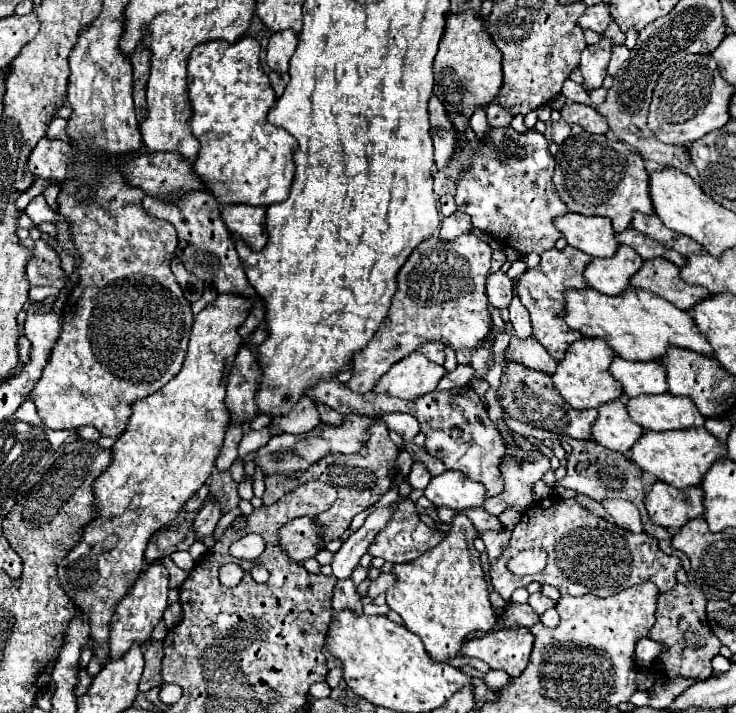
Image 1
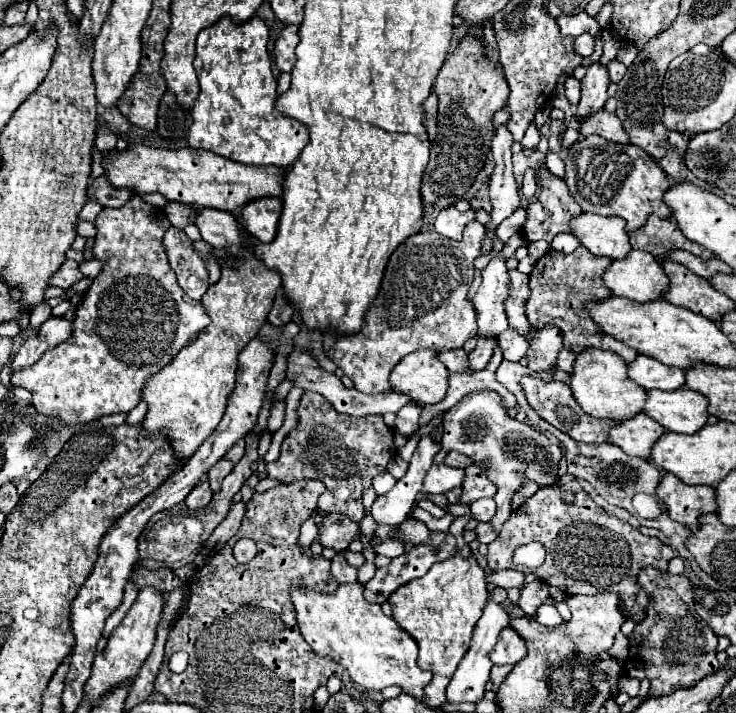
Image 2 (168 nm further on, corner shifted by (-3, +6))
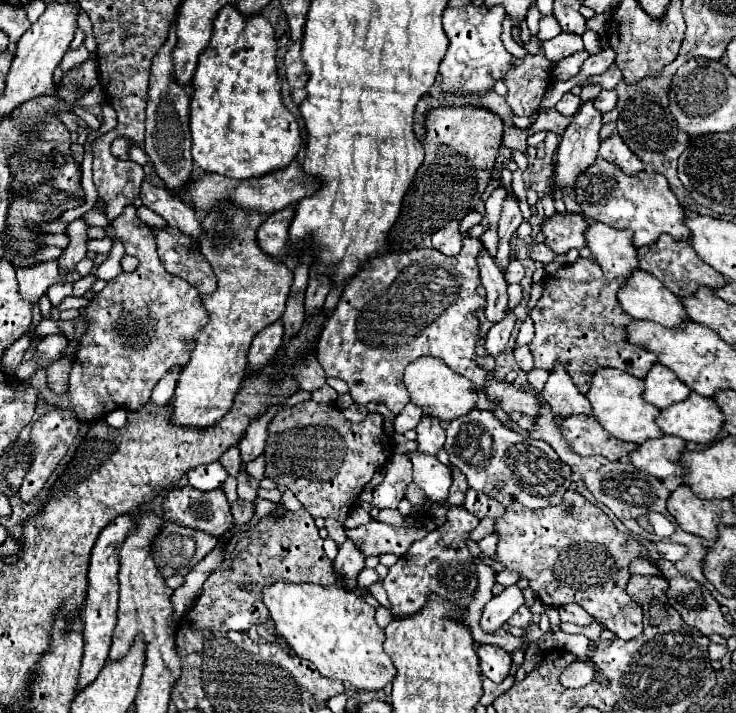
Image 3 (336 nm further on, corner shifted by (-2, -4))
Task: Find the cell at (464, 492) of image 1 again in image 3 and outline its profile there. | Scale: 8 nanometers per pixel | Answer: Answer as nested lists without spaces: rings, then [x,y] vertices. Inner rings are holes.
[[[420,452],[410,454],[414,464],[414,482],[424,490],[428,500],[442,502],[448,498],[452,484],[452,472],[436,456],[426,456]]]

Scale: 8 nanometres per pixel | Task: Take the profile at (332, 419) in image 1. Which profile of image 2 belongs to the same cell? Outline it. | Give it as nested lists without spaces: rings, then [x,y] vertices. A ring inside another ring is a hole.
[[[303,392],[297,408],[297,426],[285,436],[281,444],[281,456],[267,464],[269,478],[281,482],[295,482],[303,478],[321,480],[325,492],[319,496],[321,512],[339,512],[355,522],[361,522],[365,508],[361,504],[361,492],[371,486],[371,480],[385,472],[387,462],[397,454],[393,444],[393,430],[381,416],[353,418],[339,414],[321,394]]]

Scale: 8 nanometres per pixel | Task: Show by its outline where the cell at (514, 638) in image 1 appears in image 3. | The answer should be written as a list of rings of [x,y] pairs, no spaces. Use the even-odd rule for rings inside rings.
[[[478,646],[478,658],[480,658],[480,668],[486,678],[492,682],[502,682],[512,668],[512,656],[504,652],[502,648],[496,646]]]

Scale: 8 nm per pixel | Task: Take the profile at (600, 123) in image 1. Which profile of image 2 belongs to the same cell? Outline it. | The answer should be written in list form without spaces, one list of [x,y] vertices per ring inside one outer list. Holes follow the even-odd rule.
[[[599,110],[597,114],[593,114],[593,118],[585,120],[579,124],[579,132],[583,138],[597,134],[607,138],[609,142],[619,142],[619,144],[631,144],[621,120],[615,114],[609,114],[605,110]]]

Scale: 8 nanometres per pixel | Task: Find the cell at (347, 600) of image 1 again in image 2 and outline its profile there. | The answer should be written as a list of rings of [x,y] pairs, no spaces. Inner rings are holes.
[[[341,552],[335,554],[333,558],[333,566],[331,566],[331,574],[339,584],[347,584],[347,582],[357,582],[357,568],[349,566],[345,556]]]

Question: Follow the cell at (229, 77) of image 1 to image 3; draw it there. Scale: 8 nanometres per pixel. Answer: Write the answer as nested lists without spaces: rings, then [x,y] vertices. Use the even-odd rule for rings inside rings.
[[[224,6],[214,20],[212,38],[198,58],[192,86],[192,158],[202,170],[246,180],[282,170],[296,160],[302,148],[300,128],[280,98],[276,40],[264,16],[242,16],[234,6]]]

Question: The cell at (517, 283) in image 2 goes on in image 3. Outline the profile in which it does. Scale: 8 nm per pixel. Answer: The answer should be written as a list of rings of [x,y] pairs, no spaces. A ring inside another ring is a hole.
[[[524,344],[524,346],[514,346],[514,358],[516,358],[516,364],[518,364],[524,372],[528,372],[528,370],[534,368],[534,366],[532,366],[532,352],[530,352],[528,344]]]

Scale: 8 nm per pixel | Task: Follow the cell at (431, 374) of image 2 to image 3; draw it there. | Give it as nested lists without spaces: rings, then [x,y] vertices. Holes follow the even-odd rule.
[[[422,356],[410,362],[406,366],[404,386],[410,394],[410,402],[418,404],[424,410],[424,414],[446,420],[446,422],[468,414],[476,406],[476,386],[468,378],[452,372],[440,358]]]

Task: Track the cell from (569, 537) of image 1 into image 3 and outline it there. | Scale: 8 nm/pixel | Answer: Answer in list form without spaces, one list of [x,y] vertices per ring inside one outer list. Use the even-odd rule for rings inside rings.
[[[568,490],[564,494],[562,504],[548,506],[542,510],[530,508],[512,508],[508,506],[504,516],[496,520],[496,532],[500,534],[494,562],[500,562],[506,570],[520,574],[530,582],[530,588],[538,594],[538,598],[546,606],[564,606],[564,604],[580,604],[588,614],[598,618],[604,628],[612,630],[618,638],[630,640],[643,631],[643,611],[626,593],[626,584],[630,580],[630,562],[646,554],[644,544],[634,540],[630,534],[620,532],[612,520],[594,504],[590,504],[582,494]],[[570,506],[572,512],[564,512]]]

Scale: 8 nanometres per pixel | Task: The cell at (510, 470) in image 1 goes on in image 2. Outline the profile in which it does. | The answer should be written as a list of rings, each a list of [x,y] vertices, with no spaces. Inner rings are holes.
[[[485,498],[481,502],[473,502],[469,510],[471,510],[471,518],[475,518],[477,522],[489,522],[495,514],[495,502],[493,498]]]

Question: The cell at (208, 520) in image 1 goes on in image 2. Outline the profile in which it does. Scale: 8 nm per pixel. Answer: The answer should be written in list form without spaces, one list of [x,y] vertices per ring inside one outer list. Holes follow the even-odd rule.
[[[221,458],[217,464],[213,464],[213,466],[209,468],[207,476],[209,476],[209,482],[211,482],[211,490],[213,490],[213,492],[217,492],[217,490],[221,488],[223,478],[225,478],[231,470],[233,470],[233,462],[227,460],[227,458]]]

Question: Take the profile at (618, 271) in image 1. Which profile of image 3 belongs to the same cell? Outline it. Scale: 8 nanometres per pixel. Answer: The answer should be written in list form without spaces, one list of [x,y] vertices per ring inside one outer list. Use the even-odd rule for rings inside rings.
[[[642,270],[632,272],[618,292],[618,302],[636,320],[652,320],[668,328],[688,320],[680,298]]]

